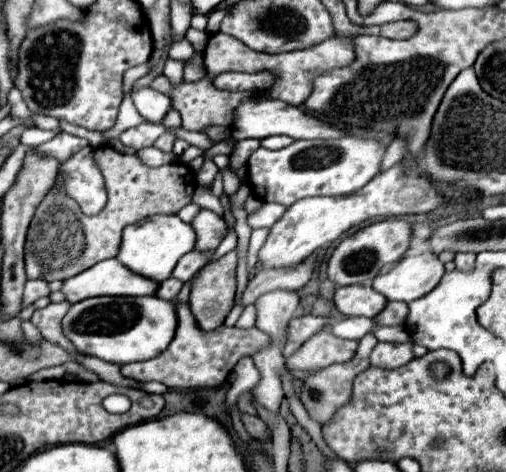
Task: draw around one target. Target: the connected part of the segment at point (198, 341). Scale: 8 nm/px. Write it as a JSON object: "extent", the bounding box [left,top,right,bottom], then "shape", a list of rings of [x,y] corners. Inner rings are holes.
{"extent":[121,304,271,390],"shape":[[[177,304],[177,316],[179,316],[177,334],[175,334],[173,342],[169,344],[169,348],[165,352],[161,352],[161,356],[155,356],[153,360],[133,362],[133,364],[121,366],[121,374],[125,378],[133,378],[137,382],[155,380],[155,382],[165,384],[169,390],[217,388],[227,380],[229,372],[235,368],[235,364],[241,358],[253,356],[255,352],[259,352],[261,348],[271,344],[269,334],[261,332],[259,328],[241,330],[241,328],[219,326],[211,332],[203,332],[197,328],[197,324],[191,316],[189,304]]]}

